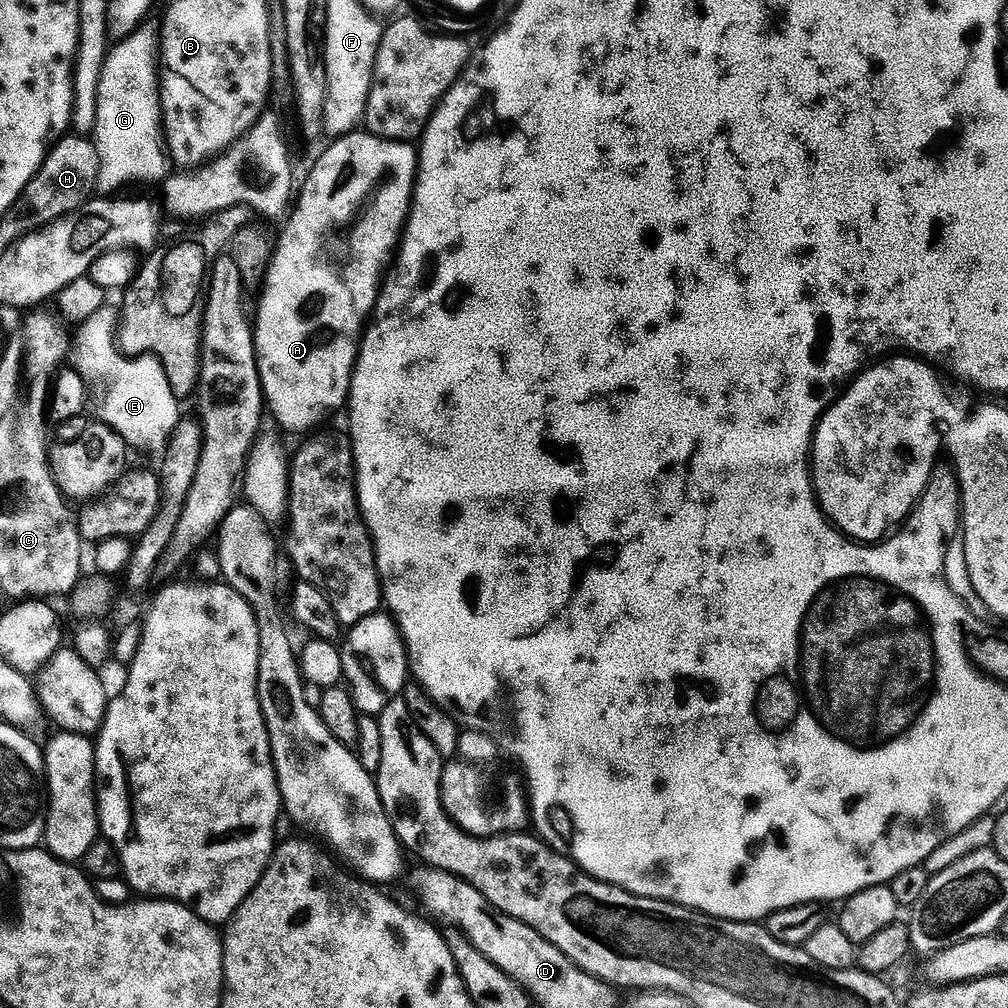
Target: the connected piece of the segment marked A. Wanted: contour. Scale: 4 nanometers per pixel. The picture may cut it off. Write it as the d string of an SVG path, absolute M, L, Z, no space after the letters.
M357 130L355 132L348 133L347 136L342 136L331 141L332 145L325 150L320 156L320 161L316 164L316 169L312 172L312 177L304 184L304 189L299 189L298 199L295 201L294 207L291 209L290 215L287 217L288 225L285 226L284 232L279 233L278 243L276 246L276 254L272 258L272 263L268 266L268 271L266 277L262 282L262 293L264 292L264 297L260 300L260 313L256 316L256 324L254 323L254 339L256 341L256 368L260 371L260 384L264 388L264 398L266 401L267 411L272 412L272 416L285 428L288 432L304 432L303 434L311 433L313 430L319 429L320 424L324 419L327 418L331 412L336 412L339 408L343 409L347 405L350 399L350 393L352 390L352 372L356 369L356 358L360 354L360 342L366 331L366 325L369 323L370 317L375 313L376 301L380 298L380 290L386 279L386 273L393 267L394 257L397 255L400 241L404 238L404 230L408 227L408 217L412 211L412 197L416 190L416 177L418 175L418 152L411 143L401 142L399 140L383 140L377 136L372 135L371 132L367 130Z

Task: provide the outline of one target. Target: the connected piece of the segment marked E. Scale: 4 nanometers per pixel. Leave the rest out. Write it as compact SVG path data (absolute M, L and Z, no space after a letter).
M104 305L77 327L77 334L74 334L69 349L69 367L77 371L87 383L96 381L106 384L101 421L110 425L131 449L140 448L156 454L163 453L172 432L182 418L181 403L170 389L166 372L155 356L142 354L138 356L134 368L119 368L122 358L116 352L116 335L122 314L117 307L115 309L112 306Z

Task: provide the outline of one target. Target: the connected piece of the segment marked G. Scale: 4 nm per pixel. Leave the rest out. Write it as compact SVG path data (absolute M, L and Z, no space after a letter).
M145 23L132 36L119 41L109 51L98 82L96 127L94 143L98 158L104 157L104 146L122 148L124 164L132 164L134 176L128 178L129 186L163 182L170 176L170 160L166 155L166 141L162 135L162 120L154 107L154 96L148 93L148 72L158 68L158 28Z

